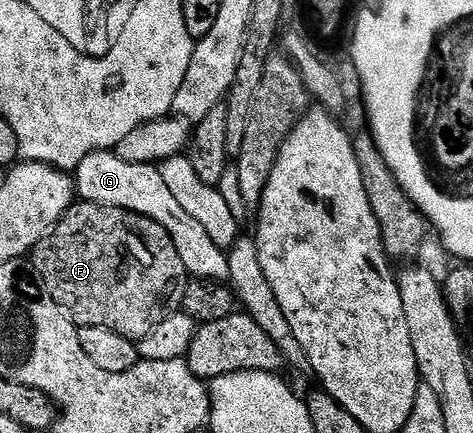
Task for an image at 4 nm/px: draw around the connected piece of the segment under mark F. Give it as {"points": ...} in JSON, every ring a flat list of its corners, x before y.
{"points":[[84,201,74,202,49,235,37,243,31,252,32,259,32,270,39,279,41,274,40,282,45,290,68,311,69,318,78,328,99,325,134,341,149,335,155,325,167,321,167,317,173,312,182,310,185,287,191,278,163,226,127,209,104,207]]}

